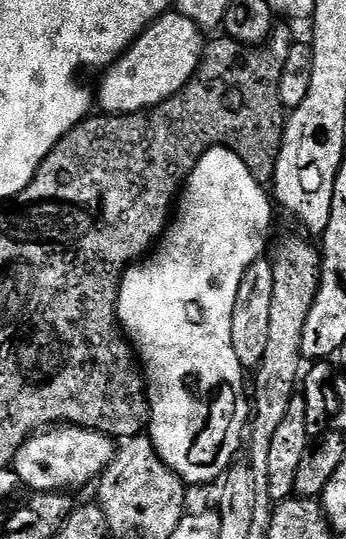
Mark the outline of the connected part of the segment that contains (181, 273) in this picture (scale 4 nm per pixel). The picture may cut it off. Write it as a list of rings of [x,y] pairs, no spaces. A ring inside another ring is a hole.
[[[223,146],[210,148],[207,152],[203,152],[179,193],[178,203],[174,208],[175,219],[169,223],[164,235],[160,237],[158,247],[135,266],[125,268],[123,276],[120,277],[120,289],[116,291],[116,318],[142,365],[142,375],[146,381],[150,413],[150,439],[153,446],[156,447],[156,455],[160,460],[166,462],[166,466],[170,466],[170,470],[177,472],[181,480],[188,486],[208,484],[211,480],[216,479],[219,481],[237,459],[236,451],[239,448],[241,451],[242,441],[246,436],[246,425],[250,420],[250,396],[246,391],[246,380],[244,384],[246,369],[239,364],[238,357],[234,354],[233,342],[230,342],[230,322],[234,318],[234,298],[238,298],[238,286],[242,286],[242,274],[255,260],[259,260],[265,255],[266,245],[269,243],[268,231],[272,228],[274,204],[269,193],[268,196],[264,193],[264,187],[265,185],[261,181],[254,178],[249,164],[242,162],[239,152]]]

